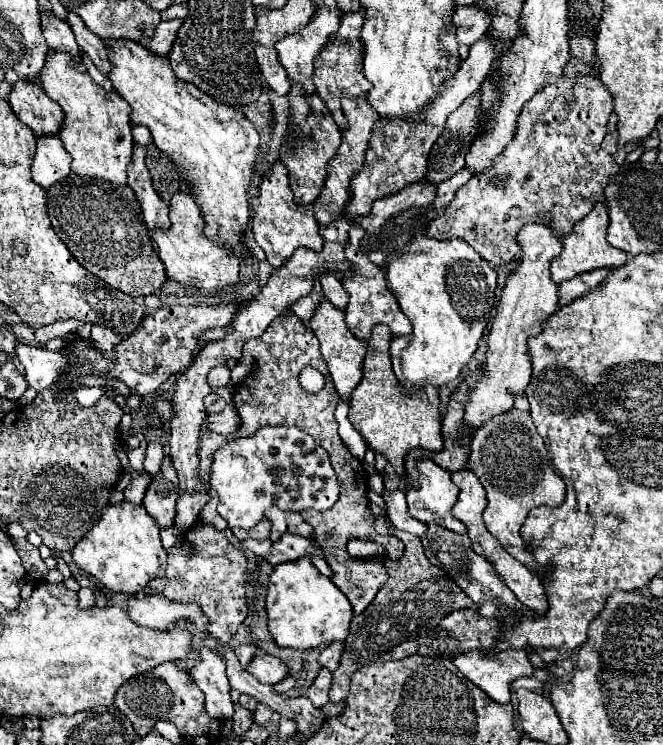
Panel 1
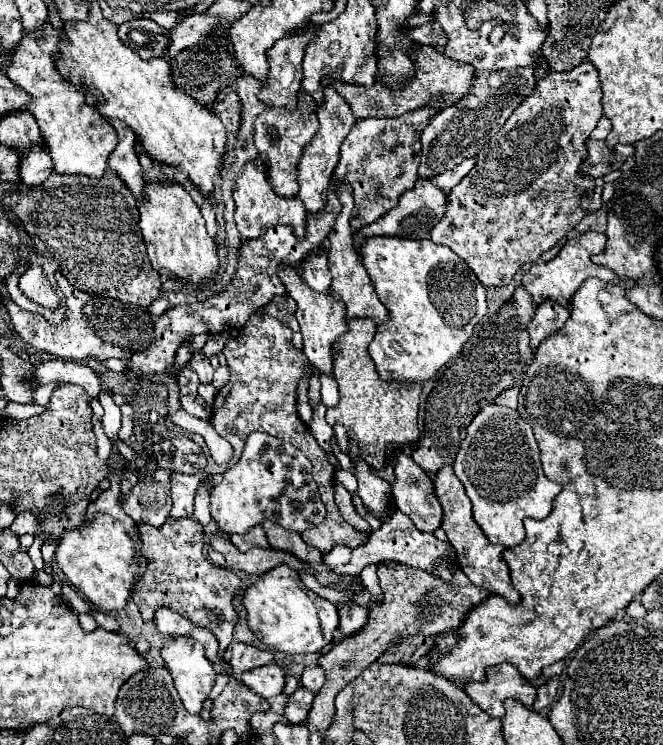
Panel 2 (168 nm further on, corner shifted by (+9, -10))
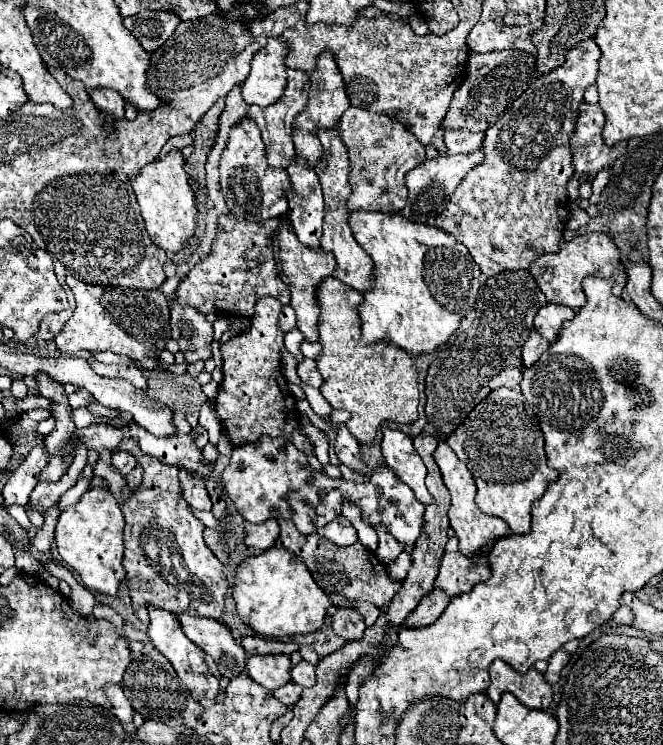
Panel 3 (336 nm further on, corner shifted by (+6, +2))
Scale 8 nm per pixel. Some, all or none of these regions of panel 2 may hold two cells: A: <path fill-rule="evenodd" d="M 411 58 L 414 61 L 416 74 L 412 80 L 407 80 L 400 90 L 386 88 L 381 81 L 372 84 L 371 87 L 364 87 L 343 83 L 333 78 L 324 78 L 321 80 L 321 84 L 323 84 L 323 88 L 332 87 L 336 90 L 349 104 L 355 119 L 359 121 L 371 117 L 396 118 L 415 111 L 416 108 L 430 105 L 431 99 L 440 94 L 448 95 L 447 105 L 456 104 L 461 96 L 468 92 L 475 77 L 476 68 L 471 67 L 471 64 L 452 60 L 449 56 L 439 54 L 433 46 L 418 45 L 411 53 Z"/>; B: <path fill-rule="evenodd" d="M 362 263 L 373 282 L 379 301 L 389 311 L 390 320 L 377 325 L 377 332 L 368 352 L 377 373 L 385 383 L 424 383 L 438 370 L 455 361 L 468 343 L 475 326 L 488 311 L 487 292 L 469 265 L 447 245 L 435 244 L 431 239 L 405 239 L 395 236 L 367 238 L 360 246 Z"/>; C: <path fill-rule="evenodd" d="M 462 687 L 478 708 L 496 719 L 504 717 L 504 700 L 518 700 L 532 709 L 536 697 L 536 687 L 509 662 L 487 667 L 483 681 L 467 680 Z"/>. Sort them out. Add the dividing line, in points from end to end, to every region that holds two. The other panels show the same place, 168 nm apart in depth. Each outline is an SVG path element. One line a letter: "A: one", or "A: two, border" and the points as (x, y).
A: one
B: one
C: one

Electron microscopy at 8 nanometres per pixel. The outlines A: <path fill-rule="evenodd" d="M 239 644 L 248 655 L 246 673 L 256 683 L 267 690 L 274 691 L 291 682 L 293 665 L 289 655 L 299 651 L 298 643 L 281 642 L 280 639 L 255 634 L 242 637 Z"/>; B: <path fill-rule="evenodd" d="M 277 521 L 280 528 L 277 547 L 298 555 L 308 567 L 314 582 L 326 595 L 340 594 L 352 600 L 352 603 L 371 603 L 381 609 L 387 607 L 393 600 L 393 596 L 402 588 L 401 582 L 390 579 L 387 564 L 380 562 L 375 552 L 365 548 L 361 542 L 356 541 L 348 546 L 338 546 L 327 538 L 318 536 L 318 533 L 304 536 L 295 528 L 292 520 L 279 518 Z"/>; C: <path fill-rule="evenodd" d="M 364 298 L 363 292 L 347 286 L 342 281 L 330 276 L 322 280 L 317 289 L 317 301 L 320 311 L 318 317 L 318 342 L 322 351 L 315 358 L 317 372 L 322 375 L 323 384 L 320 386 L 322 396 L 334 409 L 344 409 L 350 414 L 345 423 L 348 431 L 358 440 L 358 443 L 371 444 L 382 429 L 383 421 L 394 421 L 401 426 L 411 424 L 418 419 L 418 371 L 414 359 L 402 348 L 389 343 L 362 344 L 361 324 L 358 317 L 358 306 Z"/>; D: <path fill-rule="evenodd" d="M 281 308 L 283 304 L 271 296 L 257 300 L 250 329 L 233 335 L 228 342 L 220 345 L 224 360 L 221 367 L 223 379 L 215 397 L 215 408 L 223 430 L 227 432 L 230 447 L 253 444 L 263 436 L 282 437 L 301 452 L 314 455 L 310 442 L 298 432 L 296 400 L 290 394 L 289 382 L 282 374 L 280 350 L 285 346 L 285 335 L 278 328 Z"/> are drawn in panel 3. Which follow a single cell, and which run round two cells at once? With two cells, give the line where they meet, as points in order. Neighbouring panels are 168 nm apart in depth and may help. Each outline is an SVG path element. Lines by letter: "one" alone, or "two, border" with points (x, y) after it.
A: two, border (288, 655), (286, 653), (273, 653), (250, 654), (248, 656)
B: one
C: one
D: one

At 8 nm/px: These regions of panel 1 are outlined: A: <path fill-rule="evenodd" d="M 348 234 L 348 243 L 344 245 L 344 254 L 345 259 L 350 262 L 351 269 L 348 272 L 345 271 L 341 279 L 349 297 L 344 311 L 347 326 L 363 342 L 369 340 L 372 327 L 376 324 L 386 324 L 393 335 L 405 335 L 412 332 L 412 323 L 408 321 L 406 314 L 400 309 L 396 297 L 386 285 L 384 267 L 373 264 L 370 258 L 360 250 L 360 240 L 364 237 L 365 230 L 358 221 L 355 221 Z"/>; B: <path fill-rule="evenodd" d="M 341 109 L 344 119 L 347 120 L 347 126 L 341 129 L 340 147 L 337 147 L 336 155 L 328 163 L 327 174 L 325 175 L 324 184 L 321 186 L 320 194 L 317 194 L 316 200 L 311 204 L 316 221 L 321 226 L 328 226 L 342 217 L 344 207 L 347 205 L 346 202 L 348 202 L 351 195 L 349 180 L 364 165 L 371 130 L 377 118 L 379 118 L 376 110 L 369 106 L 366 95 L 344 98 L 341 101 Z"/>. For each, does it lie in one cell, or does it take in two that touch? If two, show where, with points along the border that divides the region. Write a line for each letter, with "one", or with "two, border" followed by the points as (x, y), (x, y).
A: one
B: one

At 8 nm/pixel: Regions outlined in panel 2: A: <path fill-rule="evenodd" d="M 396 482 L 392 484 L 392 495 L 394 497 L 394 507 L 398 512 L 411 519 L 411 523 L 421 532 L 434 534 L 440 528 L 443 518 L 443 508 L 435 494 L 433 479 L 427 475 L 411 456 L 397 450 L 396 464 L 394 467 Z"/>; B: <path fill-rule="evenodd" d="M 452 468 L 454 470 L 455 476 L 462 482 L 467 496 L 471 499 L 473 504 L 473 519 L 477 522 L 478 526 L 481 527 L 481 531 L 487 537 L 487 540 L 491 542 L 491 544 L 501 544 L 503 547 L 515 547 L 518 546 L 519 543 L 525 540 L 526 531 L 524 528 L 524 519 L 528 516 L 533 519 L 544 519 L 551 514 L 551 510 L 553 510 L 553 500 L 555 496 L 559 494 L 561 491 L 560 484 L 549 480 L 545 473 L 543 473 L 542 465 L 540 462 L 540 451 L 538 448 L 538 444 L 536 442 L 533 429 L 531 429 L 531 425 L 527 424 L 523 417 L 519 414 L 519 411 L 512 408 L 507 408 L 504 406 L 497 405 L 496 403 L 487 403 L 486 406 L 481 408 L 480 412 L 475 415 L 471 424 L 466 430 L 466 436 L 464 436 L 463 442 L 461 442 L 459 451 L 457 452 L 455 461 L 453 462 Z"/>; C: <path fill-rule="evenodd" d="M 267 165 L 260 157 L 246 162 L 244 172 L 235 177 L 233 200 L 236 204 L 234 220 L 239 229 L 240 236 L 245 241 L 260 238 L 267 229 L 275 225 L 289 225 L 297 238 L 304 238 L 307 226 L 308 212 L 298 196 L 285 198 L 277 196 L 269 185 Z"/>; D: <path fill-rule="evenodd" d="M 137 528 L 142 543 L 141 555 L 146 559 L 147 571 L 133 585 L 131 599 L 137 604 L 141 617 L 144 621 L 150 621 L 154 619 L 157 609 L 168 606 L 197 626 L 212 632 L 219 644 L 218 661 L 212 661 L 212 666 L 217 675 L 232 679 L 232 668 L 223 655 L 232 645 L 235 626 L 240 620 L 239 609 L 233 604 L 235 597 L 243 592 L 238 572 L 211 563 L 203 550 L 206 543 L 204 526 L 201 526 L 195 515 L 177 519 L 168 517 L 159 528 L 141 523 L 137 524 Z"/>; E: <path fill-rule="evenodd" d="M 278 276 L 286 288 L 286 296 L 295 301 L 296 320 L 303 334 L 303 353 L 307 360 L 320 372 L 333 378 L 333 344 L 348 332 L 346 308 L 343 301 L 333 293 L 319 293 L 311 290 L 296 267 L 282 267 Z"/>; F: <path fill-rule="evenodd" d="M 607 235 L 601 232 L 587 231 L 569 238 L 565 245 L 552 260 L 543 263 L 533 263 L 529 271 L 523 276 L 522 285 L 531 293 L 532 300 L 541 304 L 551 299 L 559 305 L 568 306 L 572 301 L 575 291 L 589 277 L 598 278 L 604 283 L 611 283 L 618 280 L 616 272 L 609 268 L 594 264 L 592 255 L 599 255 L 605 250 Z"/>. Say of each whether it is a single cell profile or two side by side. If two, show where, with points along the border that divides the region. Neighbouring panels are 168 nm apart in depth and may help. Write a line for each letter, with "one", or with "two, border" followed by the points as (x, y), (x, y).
A: one
B: one
C: one
D: one
E: one
F: one

